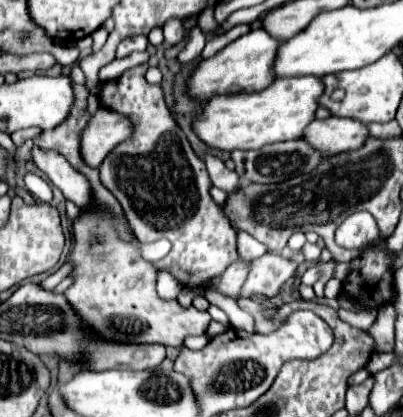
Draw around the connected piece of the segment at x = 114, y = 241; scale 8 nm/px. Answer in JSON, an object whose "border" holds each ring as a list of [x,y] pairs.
{"border":[[[72,84],[76,92],[76,104],[72,104],[72,112],[68,114],[68,120],[64,124],[58,124],[56,128],[44,132],[36,144],[42,148],[54,148],[62,156],[68,158],[68,162],[88,176],[94,198],[96,198],[96,210],[84,212],[78,222],[74,222],[74,248],[70,252],[70,262],[76,266],[72,276],[74,284],[64,292],[68,302],[76,308],[76,312],[82,316],[82,320],[92,326],[104,340],[114,342],[136,342],[136,344],[164,344],[164,346],[182,346],[186,336],[198,336],[208,330],[210,314],[200,312],[194,306],[182,308],[178,300],[162,300],[156,294],[156,270],[150,262],[146,262],[140,252],[132,246],[122,242],[116,236],[114,224],[108,218],[108,212],[122,210],[118,200],[100,184],[98,170],[88,168],[84,160],[80,158],[80,132],[86,126],[90,114],[86,112],[86,98],[88,90],[84,86]]]}

